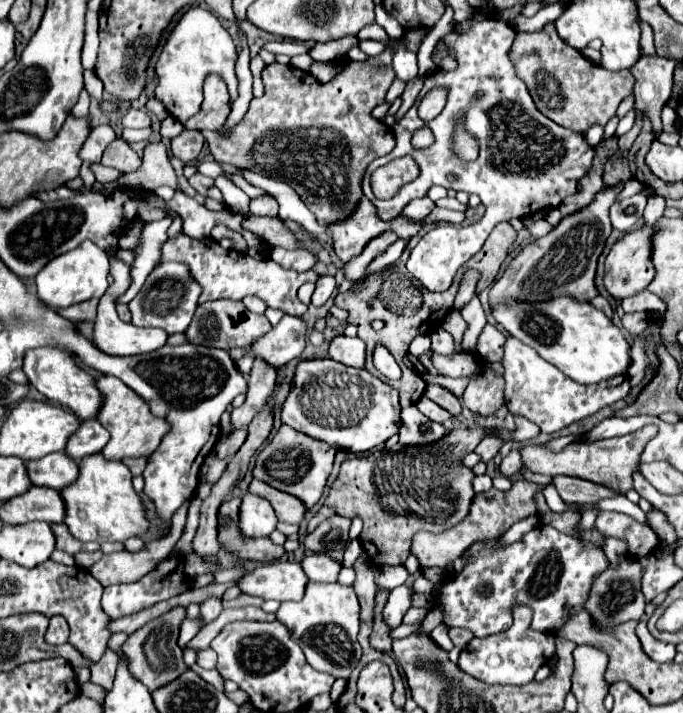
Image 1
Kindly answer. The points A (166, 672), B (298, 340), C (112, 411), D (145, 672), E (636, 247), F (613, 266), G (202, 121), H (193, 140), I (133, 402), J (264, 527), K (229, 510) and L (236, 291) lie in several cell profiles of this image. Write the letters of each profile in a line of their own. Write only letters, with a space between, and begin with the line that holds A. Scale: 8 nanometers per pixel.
A D
B
C I
E F
G
H
J
K
L

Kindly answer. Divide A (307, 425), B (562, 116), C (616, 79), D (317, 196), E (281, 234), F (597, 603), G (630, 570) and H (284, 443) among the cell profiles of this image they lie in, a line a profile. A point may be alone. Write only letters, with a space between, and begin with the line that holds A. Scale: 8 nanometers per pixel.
A
B C
D
E
F G
H

